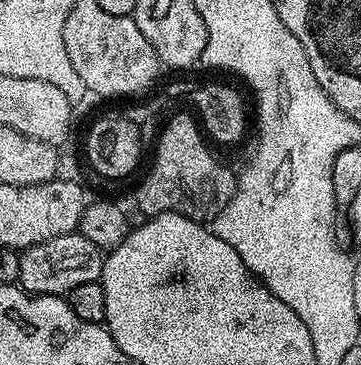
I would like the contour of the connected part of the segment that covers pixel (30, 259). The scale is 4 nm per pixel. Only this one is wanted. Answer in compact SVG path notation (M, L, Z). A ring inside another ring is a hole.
M79 231L62 234L58 238L50 238L50 242L42 242L38 246L30 246L20 252L19 287L33 296L67 297L74 286L82 286L82 282L99 280L104 273L105 253L90 238L81 236Z

